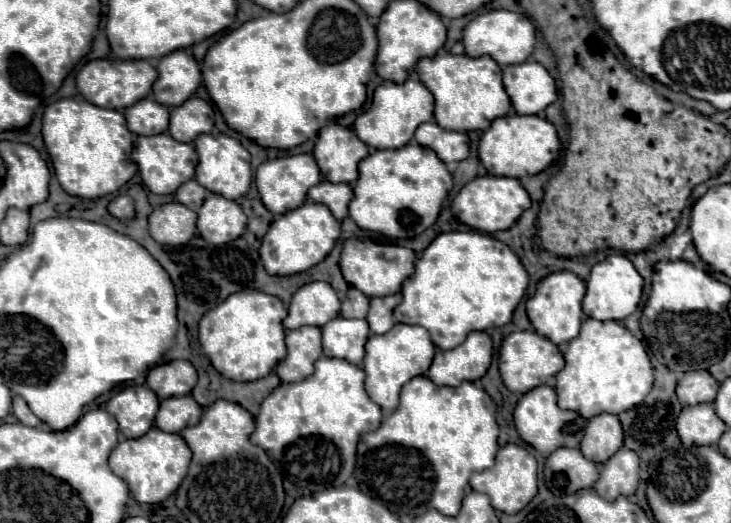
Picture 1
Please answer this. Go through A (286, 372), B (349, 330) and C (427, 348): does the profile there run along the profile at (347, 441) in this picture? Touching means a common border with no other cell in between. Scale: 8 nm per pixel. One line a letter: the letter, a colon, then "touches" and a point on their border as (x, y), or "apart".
A: touches (308, 376)
B: touches (342, 359)
C: touches (368, 394)

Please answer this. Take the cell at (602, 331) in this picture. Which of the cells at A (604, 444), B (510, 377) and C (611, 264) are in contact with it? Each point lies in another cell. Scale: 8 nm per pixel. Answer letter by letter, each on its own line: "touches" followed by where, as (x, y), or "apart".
A: touches (603, 413)
B: touches (563, 364)
C: touches (603, 320)

